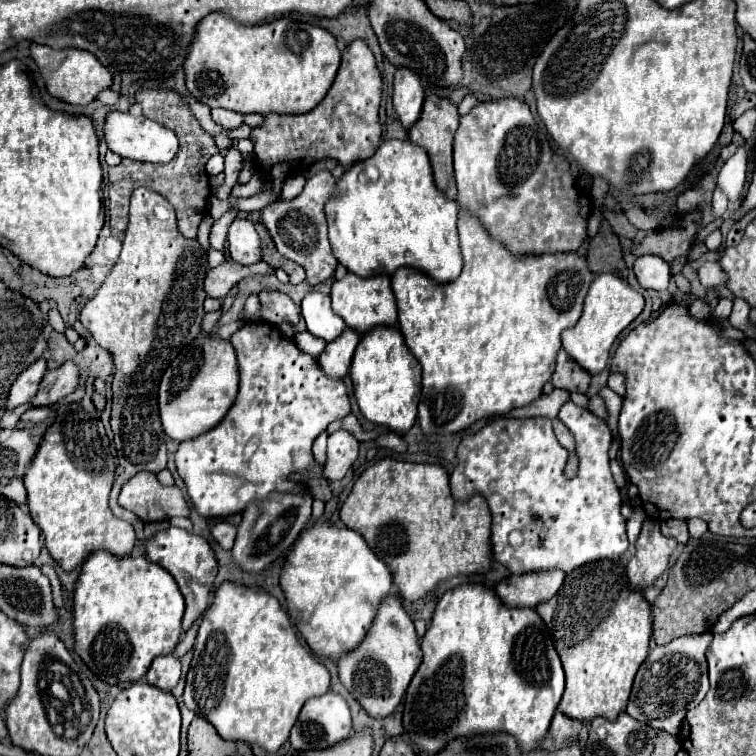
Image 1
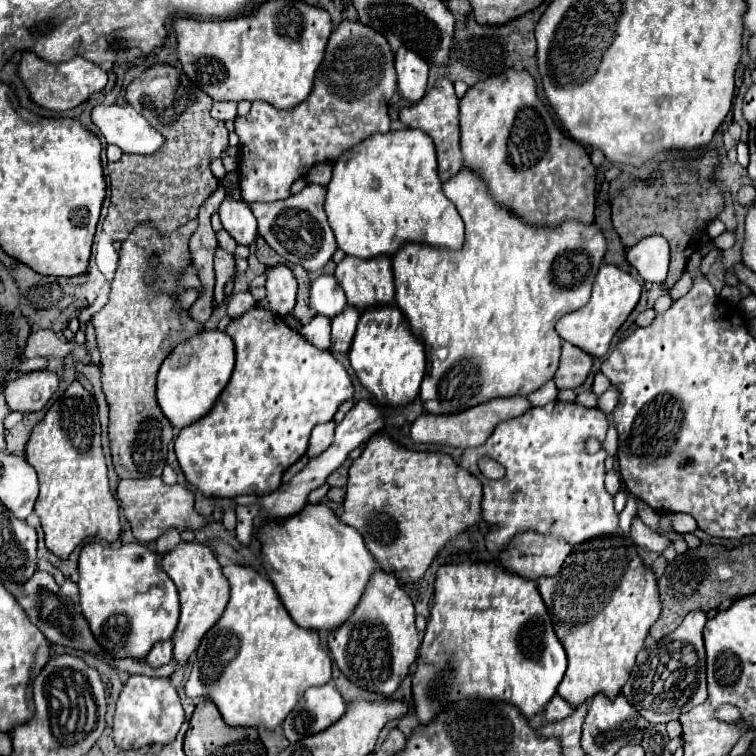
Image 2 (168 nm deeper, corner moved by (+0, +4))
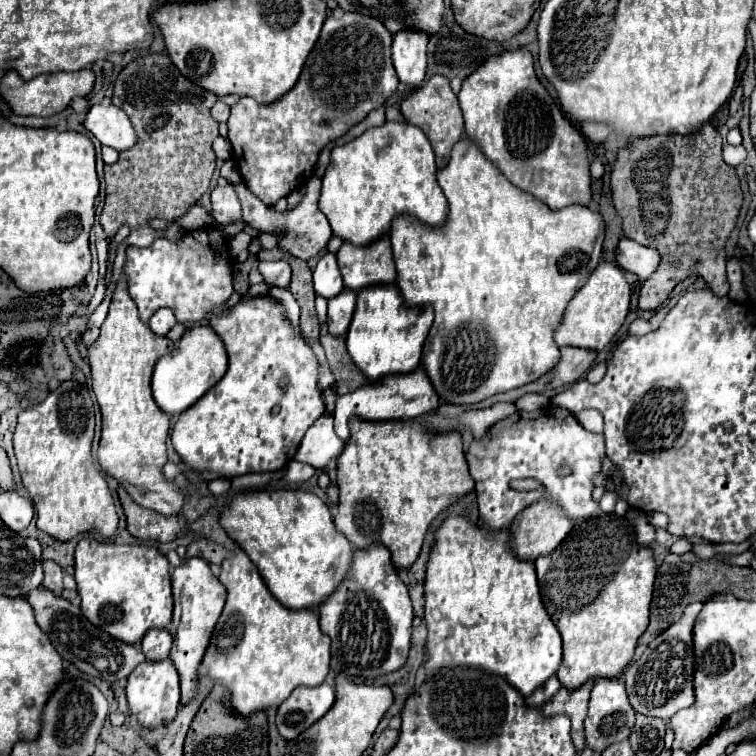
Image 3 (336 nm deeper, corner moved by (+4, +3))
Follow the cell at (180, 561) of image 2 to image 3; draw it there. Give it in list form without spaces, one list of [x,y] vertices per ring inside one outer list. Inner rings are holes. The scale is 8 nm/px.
[[[190,558],[182,566],[172,570],[172,592],[174,592],[174,618],[168,626],[174,636],[170,658],[180,674],[180,704],[190,704],[198,694],[198,666],[210,644],[212,630],[224,608],[226,588],[210,572],[210,566],[202,558]]]

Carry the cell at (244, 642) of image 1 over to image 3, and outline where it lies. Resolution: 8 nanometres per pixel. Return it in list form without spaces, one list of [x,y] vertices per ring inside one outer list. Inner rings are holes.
[[[240,550],[234,556],[224,558],[220,582],[228,590],[226,606],[214,628],[210,646],[202,664],[208,668],[208,676],[214,682],[224,684],[232,692],[232,708],[240,716],[248,716],[256,710],[278,708],[282,700],[296,686],[318,686],[324,682],[330,670],[330,638],[320,630],[316,610],[288,610],[266,588],[262,576],[250,558]]]

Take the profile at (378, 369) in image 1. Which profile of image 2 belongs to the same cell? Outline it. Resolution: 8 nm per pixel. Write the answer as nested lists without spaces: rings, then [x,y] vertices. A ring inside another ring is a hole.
[[[378,307],[362,311],[348,357],[358,381],[368,389],[378,405],[400,409],[418,397],[418,385],[422,383],[426,369],[424,345],[410,333],[408,321],[404,325],[404,315],[398,309]]]

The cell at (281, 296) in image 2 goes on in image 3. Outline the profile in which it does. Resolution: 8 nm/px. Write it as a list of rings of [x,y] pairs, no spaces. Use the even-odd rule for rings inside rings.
[[[286,260],[260,262],[258,270],[264,276],[264,280],[272,280],[276,286],[288,288],[288,284],[290,284],[290,264]]]

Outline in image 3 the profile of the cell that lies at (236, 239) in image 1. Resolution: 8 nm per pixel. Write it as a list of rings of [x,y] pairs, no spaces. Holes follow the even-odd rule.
[[[232,184],[228,186],[216,186],[212,190],[212,216],[220,224],[230,224],[236,220],[242,220],[242,210],[240,210],[240,200]]]

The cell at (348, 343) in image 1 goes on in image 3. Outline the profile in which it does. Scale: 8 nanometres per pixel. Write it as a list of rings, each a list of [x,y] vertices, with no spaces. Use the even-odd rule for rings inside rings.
[[[344,288],[338,298],[328,300],[328,330],[332,336],[342,336],[354,316],[356,308],[356,294],[350,294],[350,290]]]

